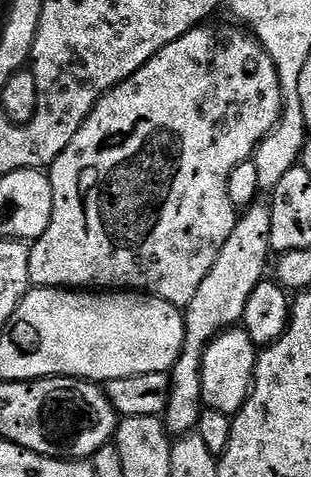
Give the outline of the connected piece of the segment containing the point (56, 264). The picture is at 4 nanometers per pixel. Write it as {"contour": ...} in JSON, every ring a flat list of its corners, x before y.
{"contour":[[204,23,198,29,190,29,181,39,161,47,145,67,141,67,129,79,113,87,93,107,93,111,81,123,81,131,69,139,69,147,57,155,49,167,53,187,53,215,45,235,30,246,29,275,35,287,66,287,72,291,138,291,153,297,160,297,169,303,186,307,197,295,197,287,205,280,205,275,217,263,225,239,233,235,237,217,229,203,229,171,237,163,252,160,255,148,278,125,283,115,283,92,279,82,279,72,263,46,251,36,250,32,231,25,211,25]]}

